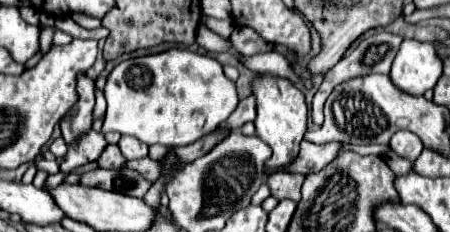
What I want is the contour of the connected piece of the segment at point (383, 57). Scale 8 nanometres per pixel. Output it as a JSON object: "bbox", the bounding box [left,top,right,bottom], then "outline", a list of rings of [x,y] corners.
{"bbox":[311,31,403,125],"outline":[[[387,31],[375,33],[375,35],[371,35],[369,39],[361,41],[359,47],[355,47],[351,53],[347,53],[337,65],[333,65],[333,69],[329,69],[329,73],[325,73],[321,87],[317,89],[317,93],[315,93],[315,97],[313,97],[313,113],[311,113],[313,123],[317,123],[317,125],[323,123],[323,103],[325,103],[325,99],[329,97],[329,93],[331,93],[337,85],[341,85],[341,83],[345,83],[345,81],[349,81],[349,79],[353,79],[353,77],[365,77],[365,75],[371,75],[371,73],[387,75],[389,69],[391,69],[391,61],[393,61],[393,57],[395,57],[395,53],[397,53],[401,41],[403,41],[403,37],[391,35],[391,33],[387,33]]]}

